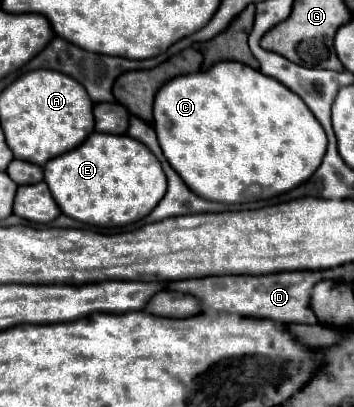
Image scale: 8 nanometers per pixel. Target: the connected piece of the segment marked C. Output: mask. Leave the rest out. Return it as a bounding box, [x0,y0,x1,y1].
[153,61,327,203]

